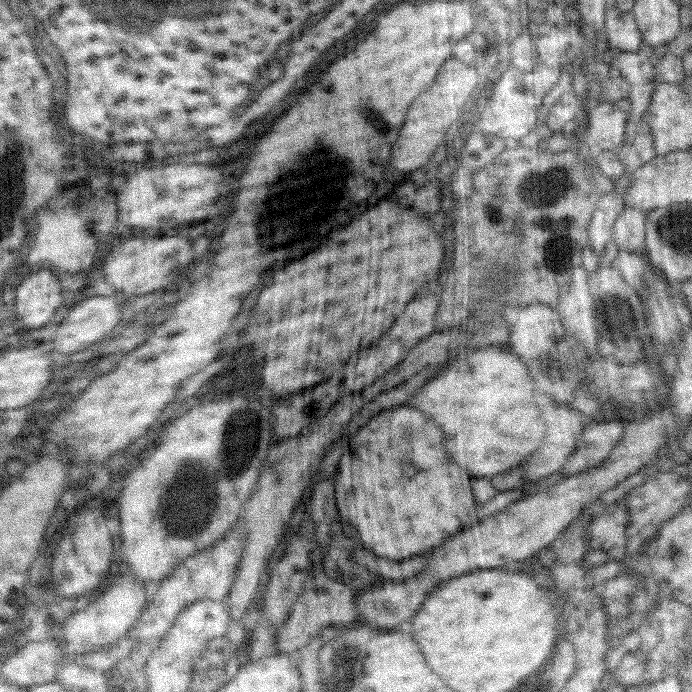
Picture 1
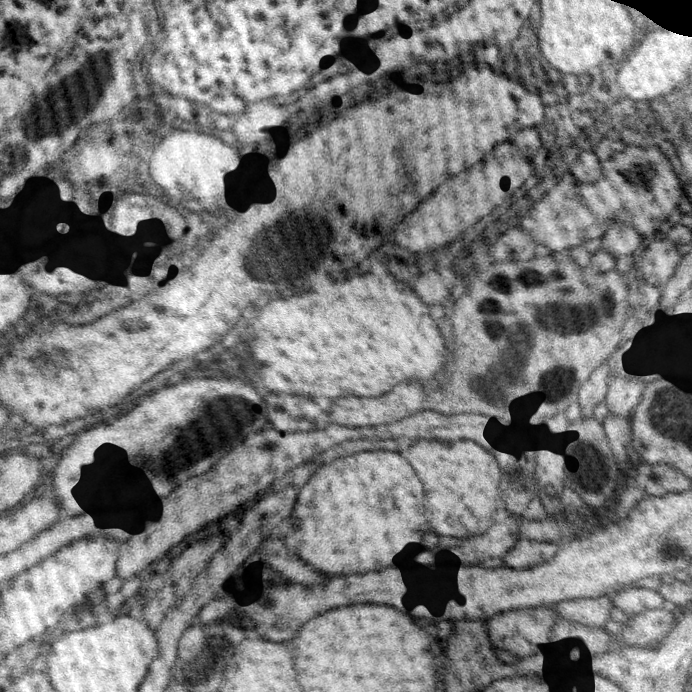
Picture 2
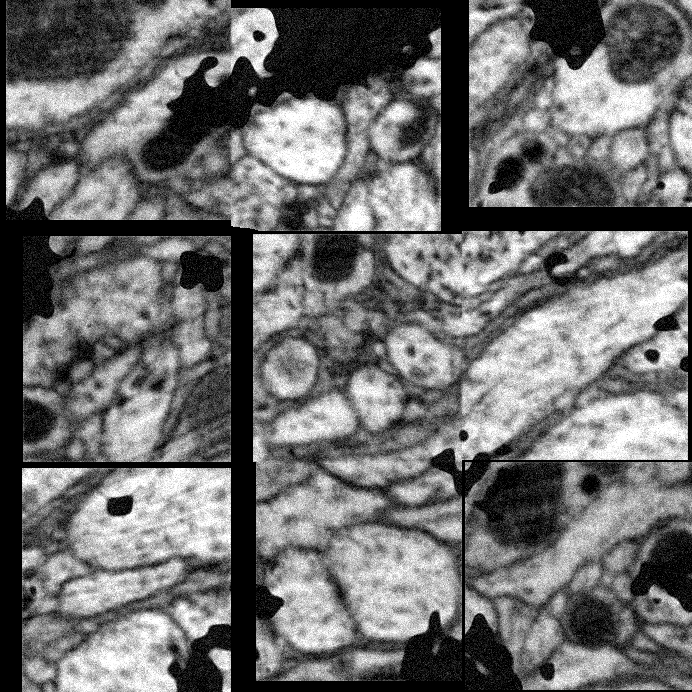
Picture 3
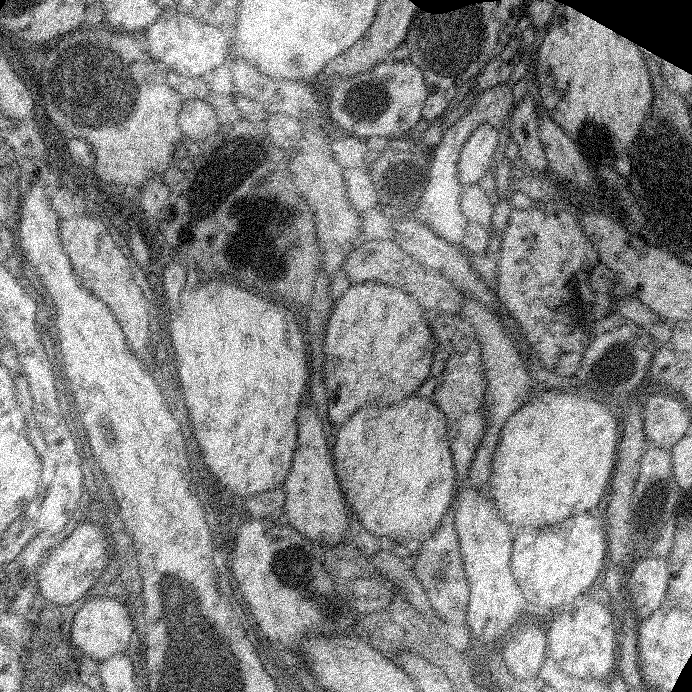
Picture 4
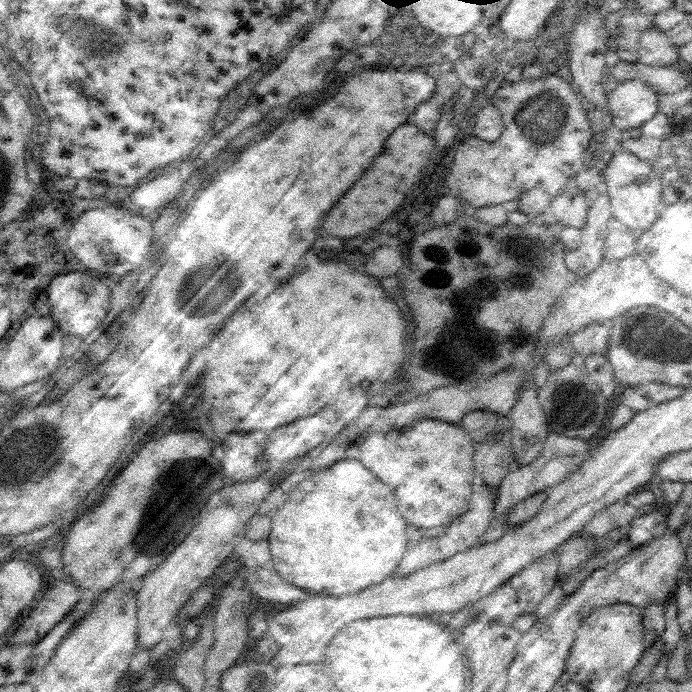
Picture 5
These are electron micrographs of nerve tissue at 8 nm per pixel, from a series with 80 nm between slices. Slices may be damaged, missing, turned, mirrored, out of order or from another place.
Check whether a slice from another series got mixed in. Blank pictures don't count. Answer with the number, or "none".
none

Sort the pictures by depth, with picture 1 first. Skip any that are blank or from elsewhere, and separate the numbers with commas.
1, 2, 5, 3, 4

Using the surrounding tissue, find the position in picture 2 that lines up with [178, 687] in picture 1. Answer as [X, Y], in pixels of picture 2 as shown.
[40, 620]

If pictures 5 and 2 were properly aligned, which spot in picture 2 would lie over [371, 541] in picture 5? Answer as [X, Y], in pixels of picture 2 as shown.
[387, 530]

